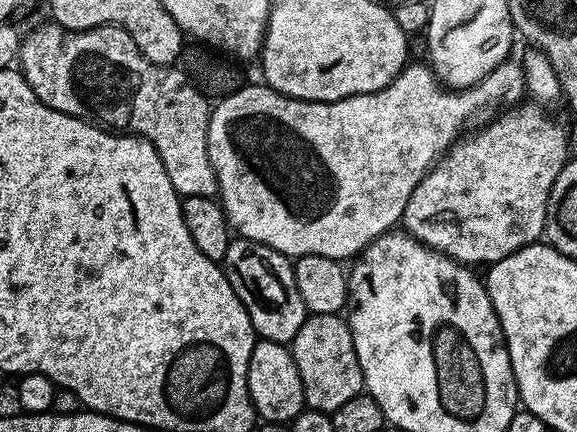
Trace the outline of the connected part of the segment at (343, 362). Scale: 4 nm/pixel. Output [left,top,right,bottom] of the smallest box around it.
[292,314,364,414]

